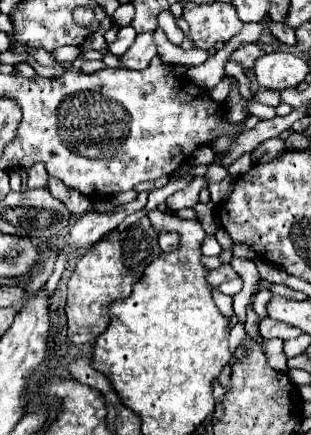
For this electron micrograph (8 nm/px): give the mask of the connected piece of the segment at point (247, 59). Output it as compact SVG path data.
M249 43L249 45L241 45L241 47L231 55L231 59L235 59L235 61L243 63L243 67L245 67L245 69L249 69L249 67L253 65L253 61L255 61L257 57L261 57L261 55L263 55L263 51L259 51L259 49L257 49L257 45Z

